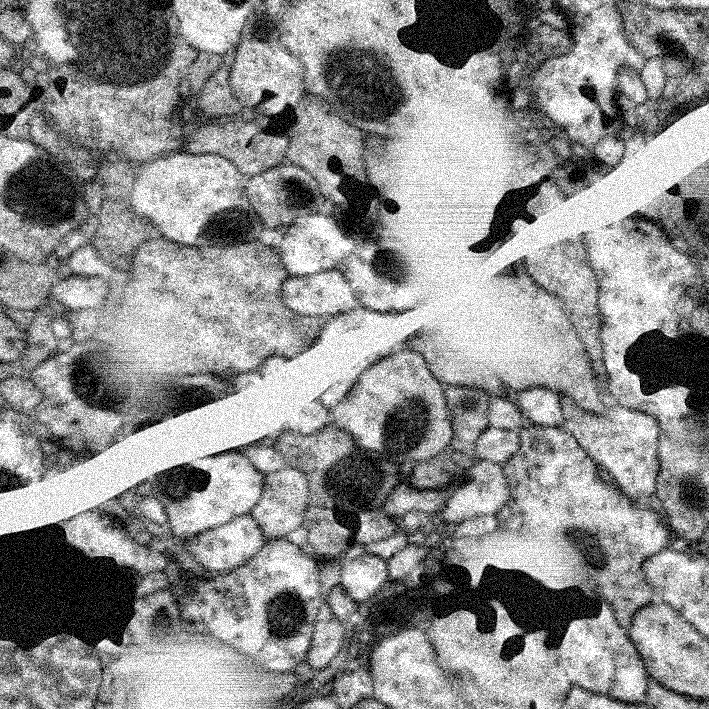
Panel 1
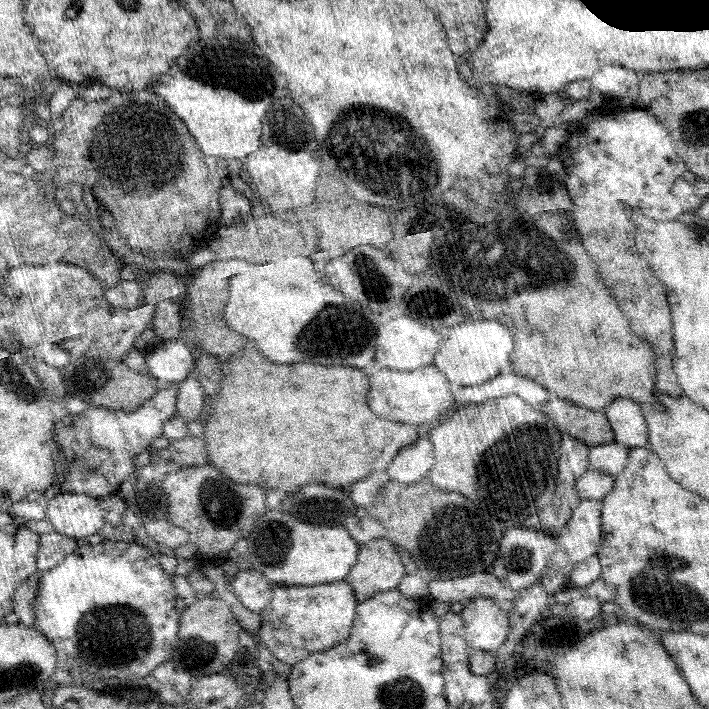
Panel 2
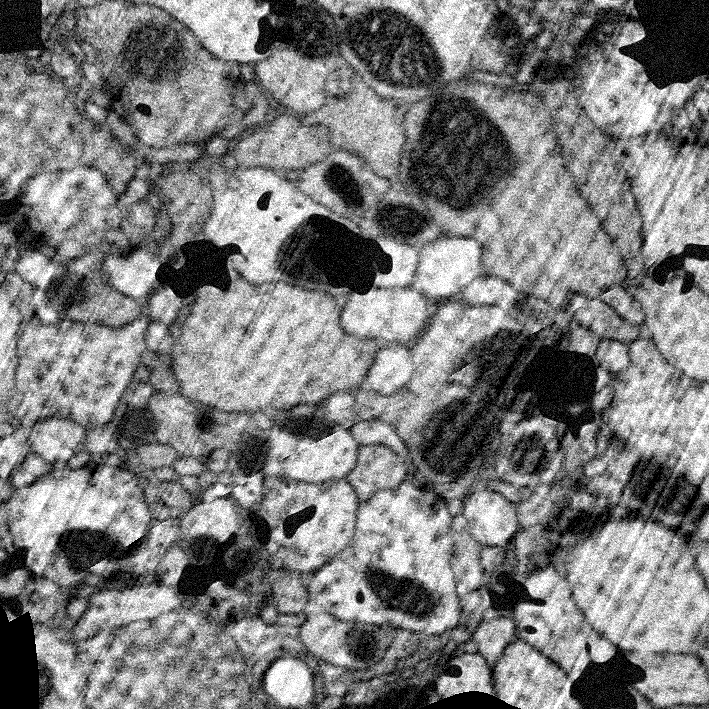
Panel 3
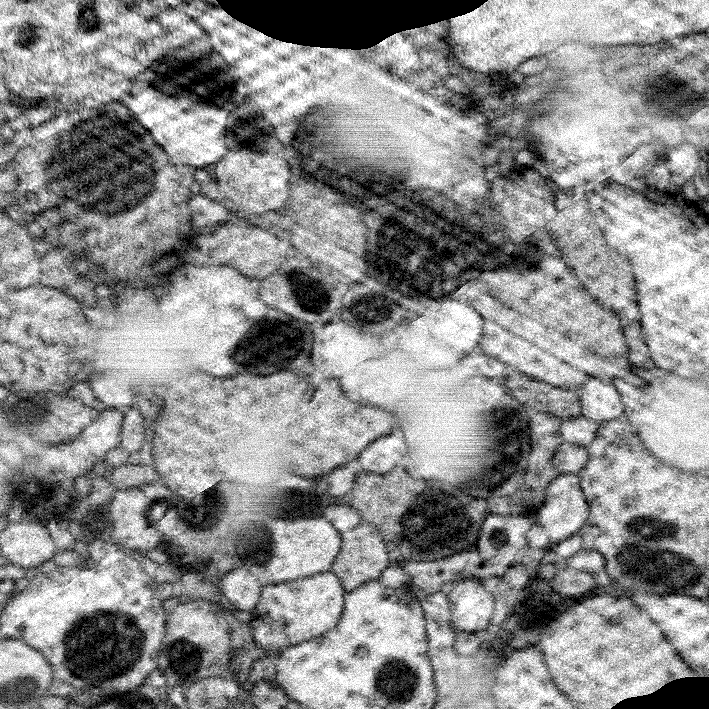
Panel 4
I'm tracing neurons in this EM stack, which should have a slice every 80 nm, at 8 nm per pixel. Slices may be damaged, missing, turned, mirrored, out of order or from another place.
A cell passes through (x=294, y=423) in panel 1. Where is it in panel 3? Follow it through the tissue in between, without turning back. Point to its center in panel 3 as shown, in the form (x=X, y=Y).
(x=392, y=369)

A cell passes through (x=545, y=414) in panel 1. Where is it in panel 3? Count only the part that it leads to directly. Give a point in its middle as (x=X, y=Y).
(x=618, y=295)

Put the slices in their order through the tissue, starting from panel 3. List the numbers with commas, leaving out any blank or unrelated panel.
3, 2, 4, 1

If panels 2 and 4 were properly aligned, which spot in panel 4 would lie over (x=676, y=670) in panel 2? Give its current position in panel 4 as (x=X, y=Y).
(x=664, y=635)

